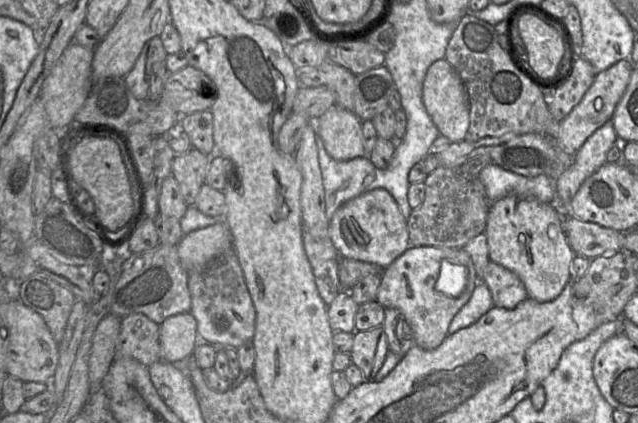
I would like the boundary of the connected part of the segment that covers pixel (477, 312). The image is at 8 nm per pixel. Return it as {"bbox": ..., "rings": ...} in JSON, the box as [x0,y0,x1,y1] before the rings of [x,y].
{"bbox":[448,282,494,334],"rings":[[[479,282],[469,301],[457,312],[448,327],[448,334],[477,322],[494,306],[491,292],[486,284]]]}

